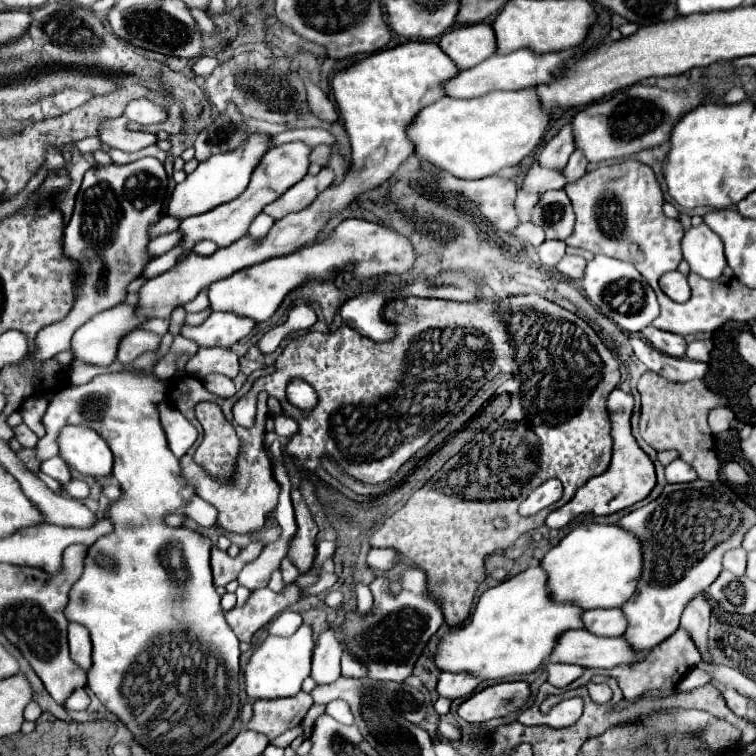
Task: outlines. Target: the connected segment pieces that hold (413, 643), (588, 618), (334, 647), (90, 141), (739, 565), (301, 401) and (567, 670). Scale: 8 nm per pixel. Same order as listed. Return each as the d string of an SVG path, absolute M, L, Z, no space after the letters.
M417 568L405 570L401 580L401 592L393 594L389 590L389 580L385 576L377 576L369 584L373 592L373 610L369 614L349 610L339 630L345 650L363 660L367 666L367 676L373 680L403 682L407 676L411 676L417 658L443 622L443 612L427 590L425 574Z
M611 608L611 610L587 610L581 616L583 620L583 628L591 630L595 636L623 636L625 628L627 628L627 620L623 616L623 612L619 608Z
M325 630L319 636L319 642L313 650L313 662L311 662L311 678L323 686L335 682L341 672L339 672L339 660L341 660L341 642L333 630Z
M87 138L87 140L79 140L79 142L75 142L73 144L79 152L83 152L83 154L89 154L89 152L95 152L95 150L99 150L101 148L101 142L97 140L97 138Z
M733 548L723 556L723 568L735 574L745 574L745 550L743 548Z
M301 379L292 380L287 389L294 389L294 405L304 411L313 409L318 397L315 390Z
M547 662L547 674L549 674L547 682L563 688L563 686L571 684L573 680L577 680L583 674L583 668L571 666L571 664L549 664Z

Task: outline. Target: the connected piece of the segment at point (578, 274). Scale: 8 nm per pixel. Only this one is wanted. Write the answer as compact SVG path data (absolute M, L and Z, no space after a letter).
M565 256L557 264L557 270L561 274L565 274L567 278L571 278L571 280L581 280L583 278L583 272L585 272L585 266L587 266L587 260L585 258L581 258L581 256Z

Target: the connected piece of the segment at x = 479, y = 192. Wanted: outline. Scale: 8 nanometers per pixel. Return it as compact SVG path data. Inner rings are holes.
M437 170L437 180L443 190L461 192L473 200L481 214L503 232L513 232L519 226L515 216L515 194L517 186L501 176L487 176L481 180L459 180L447 172Z

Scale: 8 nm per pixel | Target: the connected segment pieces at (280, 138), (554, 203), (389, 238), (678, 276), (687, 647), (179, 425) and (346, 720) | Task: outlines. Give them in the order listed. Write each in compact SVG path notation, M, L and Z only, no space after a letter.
M307 128L307 130L287 130L281 134L273 134L271 142L273 146L283 144L283 142L305 142L307 146L317 146L317 144L333 144L335 138L327 132L327 130L319 130L319 128Z
M551 190L539 198L539 204L533 208L531 222L541 226L547 238L565 240L573 232L575 214L571 200L563 190Z
M349 218L343 220L331 238L325 242L319 242L315 246L305 246L299 252L269 258L265 262L253 264L251 268L243 268L241 272L235 272L235 276L229 276L227 280L217 280L211 284L211 308L217 312L235 312L237 316L247 316L255 322L269 320L273 312L279 308L287 292L291 292L295 286L303 284L309 278L327 280L337 270L353 270L353 276L357 280L367 280L385 272L403 272L411 268L415 260L413 246L403 236L395 236L395 232L361 220L361 218Z
M673 270L661 276L661 290L675 302L687 302L691 298L687 276L681 274L679 270Z
M679 628L663 644L655 646L639 664L625 664L619 668L603 670L603 674L619 682L619 688L623 690L625 700L637 700L647 692L673 692L681 676L689 672L699 660L701 660L701 652L695 648L695 642L691 642L691 636L687 636L687 632Z
M159 404L159 416L163 430L167 434L169 448L177 458L181 458L197 440L197 430L191 426L191 422L171 404Z
M333 700L333 702L329 702L325 712L327 712L329 716L333 716L335 720L339 720L341 724L353 724L351 710L347 708L347 702L343 702L343 700Z

